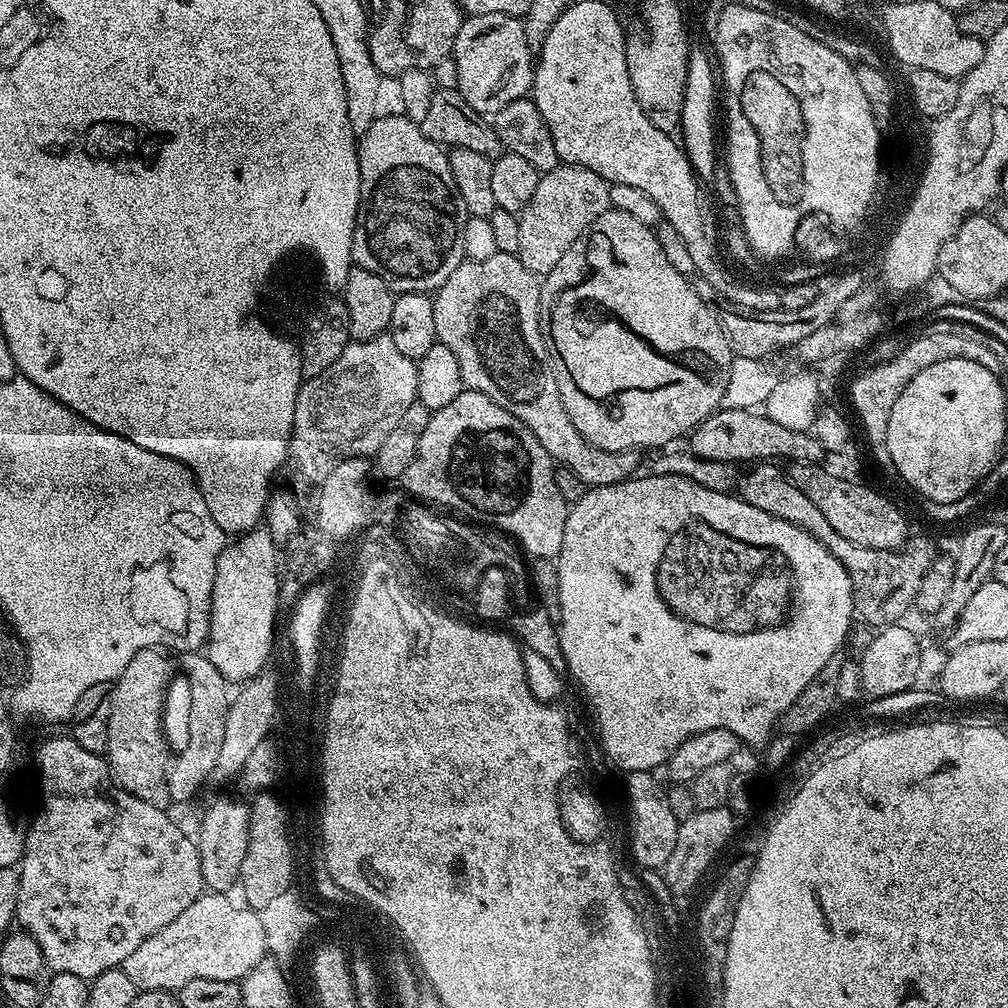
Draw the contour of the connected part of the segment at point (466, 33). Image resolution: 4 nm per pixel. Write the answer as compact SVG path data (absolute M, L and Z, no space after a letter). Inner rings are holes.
M506 14L468 16L458 30L451 59L458 66L456 88L474 111L485 118L495 117L502 106L525 99L534 75L534 53L526 44L523 19Z

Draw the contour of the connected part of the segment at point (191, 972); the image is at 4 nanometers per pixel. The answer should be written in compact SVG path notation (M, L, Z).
M228 894L200 895L190 902L190 906L186 906L186 910L182 910L182 914L178 914L178 918L174 918L174 922L170 922L170 926L162 926L162 930L150 934L150 938L146 938L146 942L142 942L142 946L138 946L138 950L124 960L124 973L140 992L170 993L186 986L186 982L194 982L194 978L225 980L228 976L240 975L260 956L263 922L259 911L237 904Z

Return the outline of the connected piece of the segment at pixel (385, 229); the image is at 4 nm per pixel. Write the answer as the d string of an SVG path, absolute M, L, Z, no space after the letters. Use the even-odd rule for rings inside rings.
M397 114L397 116L384 115L377 115L376 120L370 126L370 130L366 130L358 140L356 153L360 163L360 204L356 210L352 258L355 267L370 270L370 274L378 274L378 278L382 278L382 282L386 282L386 286L390 286L393 293L427 292L432 294L443 286L446 278L450 278L450 274L454 274L454 270L458 270L458 266L464 263L466 259L464 243L462 242L462 234L469 217L466 202L462 202L462 194L458 194L458 186L454 186L454 174L450 174L448 152L441 145L435 144L430 138L426 138L426 134L422 134L417 121L410 120L403 114Z

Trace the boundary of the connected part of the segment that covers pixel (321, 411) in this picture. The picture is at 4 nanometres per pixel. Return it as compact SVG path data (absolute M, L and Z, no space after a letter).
M385 334L382 336L375 336L369 340L352 340L346 346L346 350L342 350L338 362L326 366L326 370L322 370L322 374L307 377L300 385L298 398L294 406L292 440L288 443L291 463L296 463L296 468L302 475L309 476L309 478L315 480L315 482L320 482L325 476L330 474L339 463L343 462L343 460L354 459L356 457L371 457L380 449L382 442L386 442L386 434L390 434L390 430L394 430L394 426L398 426L398 418L402 418L402 414L406 414L406 410L410 410L410 406L417 403L417 390L418 370L416 369L416 361L406 358L406 354L402 354L401 351L398 350L398 346L394 346L391 336Z

